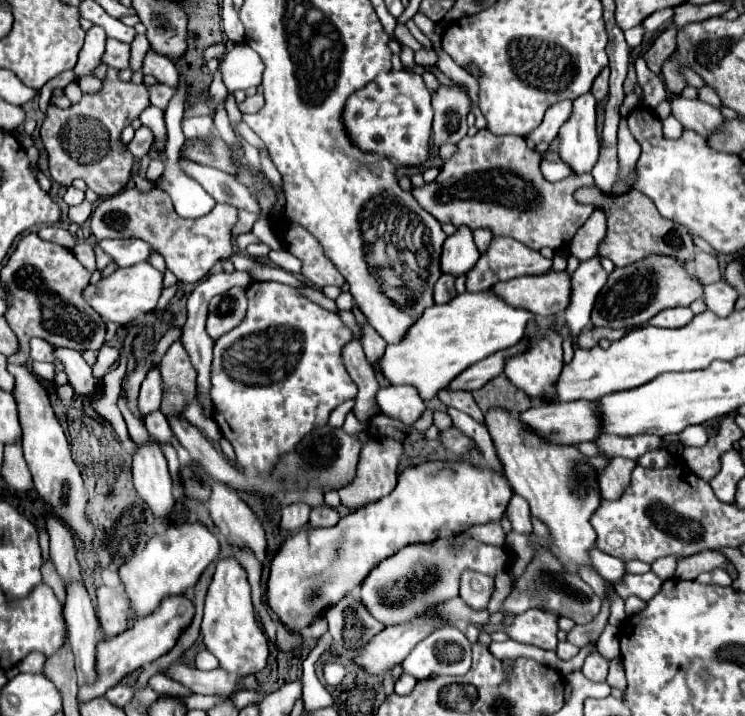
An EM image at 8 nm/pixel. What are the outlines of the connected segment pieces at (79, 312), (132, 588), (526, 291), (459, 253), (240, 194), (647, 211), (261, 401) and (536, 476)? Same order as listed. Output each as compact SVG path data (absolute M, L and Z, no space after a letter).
M35 232L25 234L7 264L1 270L1 284L11 294L11 308L5 318L19 340L19 350L7 358L9 364L27 364L29 340L39 336L53 346L73 350L99 350L105 342L105 322L81 298L81 290L89 284L91 272L75 258L75 254L55 242L39 238Z
M171 524L167 530L155 534L143 552L135 554L131 560L121 564L119 578L123 580L131 608L135 608L135 620L149 616L163 598L187 594L209 566L215 564L219 554L219 540L203 524Z
M553 272L541 276L517 276L489 288L513 308L527 308L535 316L553 316L569 304L569 274Z
M457 228L455 236L449 236L443 244L441 270L453 276L467 274L479 260L479 250L473 242L471 228Z
M178 160L180 167L195 180L201 182L201 186L217 200L217 202L229 202L237 208L247 208L257 212L257 202L251 198L245 186L241 186L231 174L225 174L221 170L213 170L192 161Z
M581 188L575 192L575 198L583 204L597 204L607 216L607 236L601 242L599 254L611 258L611 262L621 268L627 264L635 264L651 254L671 256L679 260L683 266L689 266L695 258L695 244L693 236L681 224L659 216L655 204L637 190L629 190L621 196L605 196L595 188Z
M251 282L251 286L247 288L247 298L249 298L249 308L247 308L247 316L243 318L243 322L233 328L231 332L223 334L219 340L215 340L215 346L213 346L213 364L211 364L211 400L213 400L213 420L219 424L219 430L223 432L223 436L233 444L235 448L235 454L237 454L237 462L247 468L247 466L255 466L261 474L269 472L277 458L285 452L291 452L295 450L297 442L309 434L313 428L319 428L319 426L325 426L327 424L327 418L331 414L331 410L335 410L339 404L347 402L347 400L353 400L357 396L357 388L355 388L355 382L347 376L347 370L341 362L341 348L347 340L353 338L353 332L341 322L341 318L335 314L335 312L329 312L325 308L321 308L319 304L307 300L305 296L301 296L295 288L291 286L285 286L285 284L279 284L279 282Z
M499 408L485 414L485 424L503 464L505 478L513 492L529 502L531 514L549 526L563 566L569 572L577 572L579 566L589 564L587 550L595 546L595 530L589 518L599 506L599 490L597 480L593 478L593 466L585 462L587 456L575 446L557 446L539 440L517 420L515 414Z

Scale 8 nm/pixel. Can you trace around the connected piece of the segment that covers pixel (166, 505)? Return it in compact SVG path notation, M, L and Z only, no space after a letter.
M149 438L145 444L137 444L137 452L133 454L133 482L135 482L137 494L149 504L151 512L157 518L165 518L171 514L171 510L175 506L173 480L171 480L171 474L167 470L165 454L163 454L163 450L155 438Z

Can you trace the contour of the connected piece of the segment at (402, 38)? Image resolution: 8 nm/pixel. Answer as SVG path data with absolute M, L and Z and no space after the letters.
M396 24L394 36L400 43L411 48L414 52L422 49L421 44L416 41L405 24Z

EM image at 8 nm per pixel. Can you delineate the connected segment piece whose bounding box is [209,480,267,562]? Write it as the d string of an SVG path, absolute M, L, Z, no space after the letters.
M211 480L213 494L209 498L209 512L217 530L231 544L249 546L255 556L263 562L267 542L261 520L251 512L251 508L237 496L235 490Z

